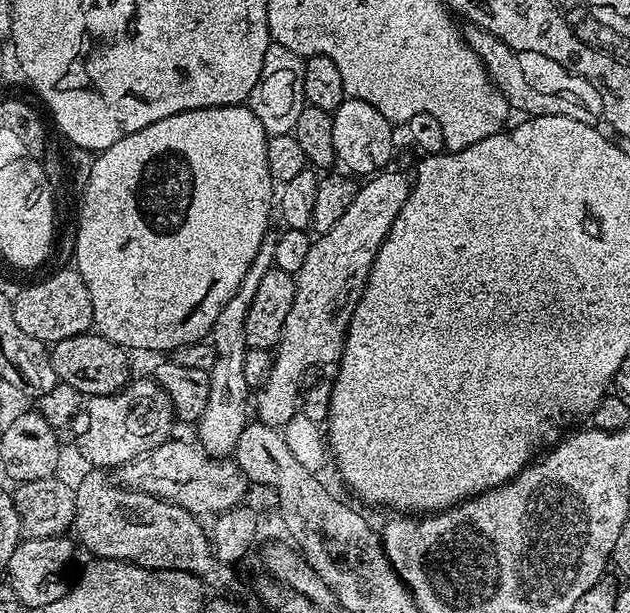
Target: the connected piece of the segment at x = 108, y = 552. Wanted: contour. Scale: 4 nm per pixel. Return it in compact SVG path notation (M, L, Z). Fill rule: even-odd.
M99 469L88 470L89 473L85 474L80 483L76 484L75 493L76 493L76 516L73 521L73 533L78 541L78 544L81 544L91 553L90 556L93 556L97 559L111 558L116 561L129 561L135 565L147 567L148 569L159 569L159 570L185 570L188 573L199 575L201 569L199 567L207 567L210 563L214 564L216 558L214 551L212 549L211 539L208 535L208 532L205 531L202 527L204 525L200 518L196 514L193 514L187 511L185 508L181 508L178 505L172 504L169 501L165 501L160 497L155 497L147 492L139 492L137 489L128 489L125 486L120 486L116 483L112 483L112 480L107 479L108 474Z

